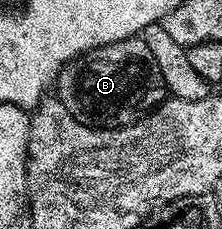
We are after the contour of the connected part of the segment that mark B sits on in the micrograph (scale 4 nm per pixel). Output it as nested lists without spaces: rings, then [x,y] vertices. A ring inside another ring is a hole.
[[[145,37],[125,38],[116,44],[104,44],[66,63],[58,74],[56,97],[76,120],[86,125],[110,127],[130,125],[163,102],[160,64],[152,56]]]

